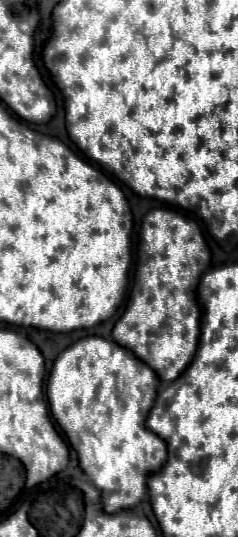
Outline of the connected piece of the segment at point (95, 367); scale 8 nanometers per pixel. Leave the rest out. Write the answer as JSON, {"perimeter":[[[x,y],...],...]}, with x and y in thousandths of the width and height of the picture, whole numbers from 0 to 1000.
{"perimeter":[[[361,626],[328,633],[277,648],[218,682],[193,719],[218,775],[277,804],[303,834],[328,842],[345,875],[370,883],[387,901],[429,912],[429,939],[454,957],[571,942],[613,920],[622,886],[664,879],[697,860],[697,823],[613,797],[613,775],[647,752],[664,715],[672,704],[639,693],[639,685],[622,685],[622,678],[571,667],[571,659],[538,648],[429,626]]]}

